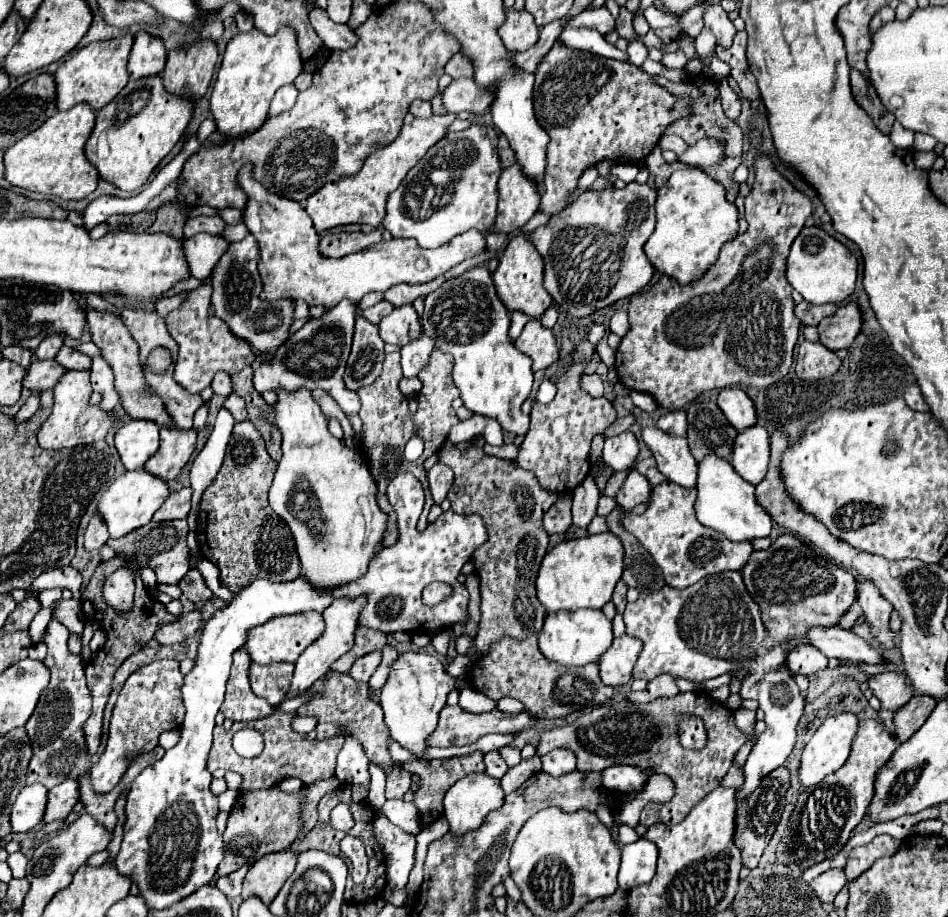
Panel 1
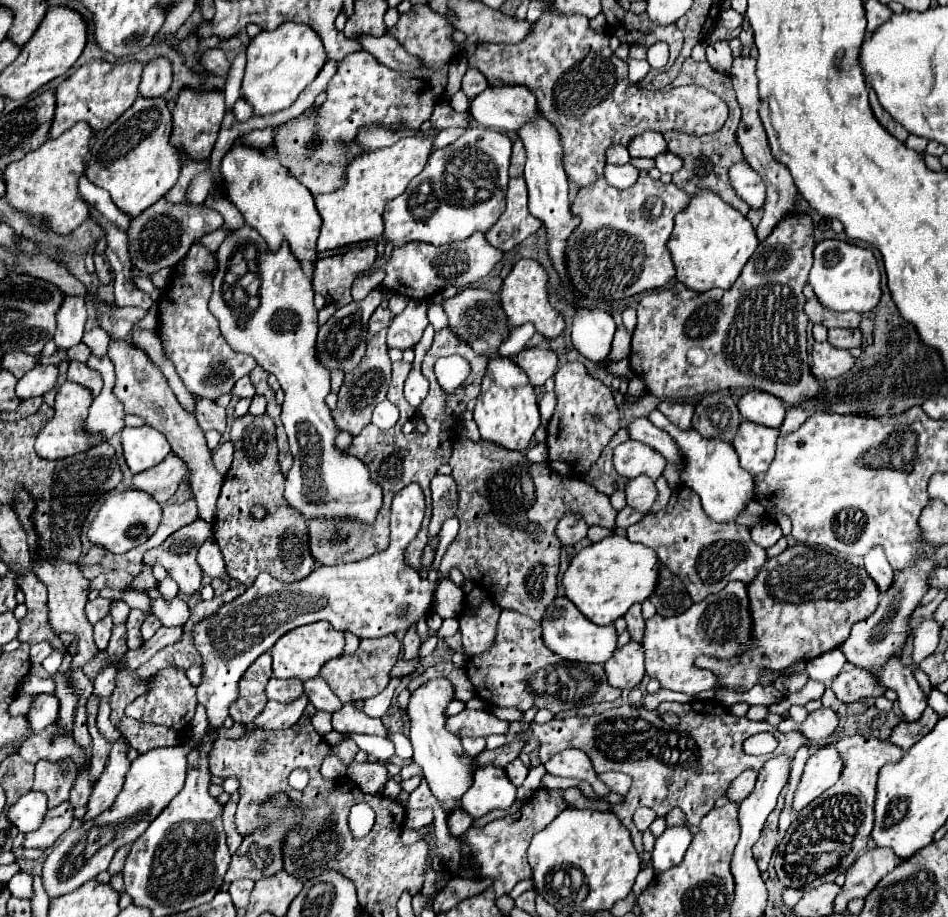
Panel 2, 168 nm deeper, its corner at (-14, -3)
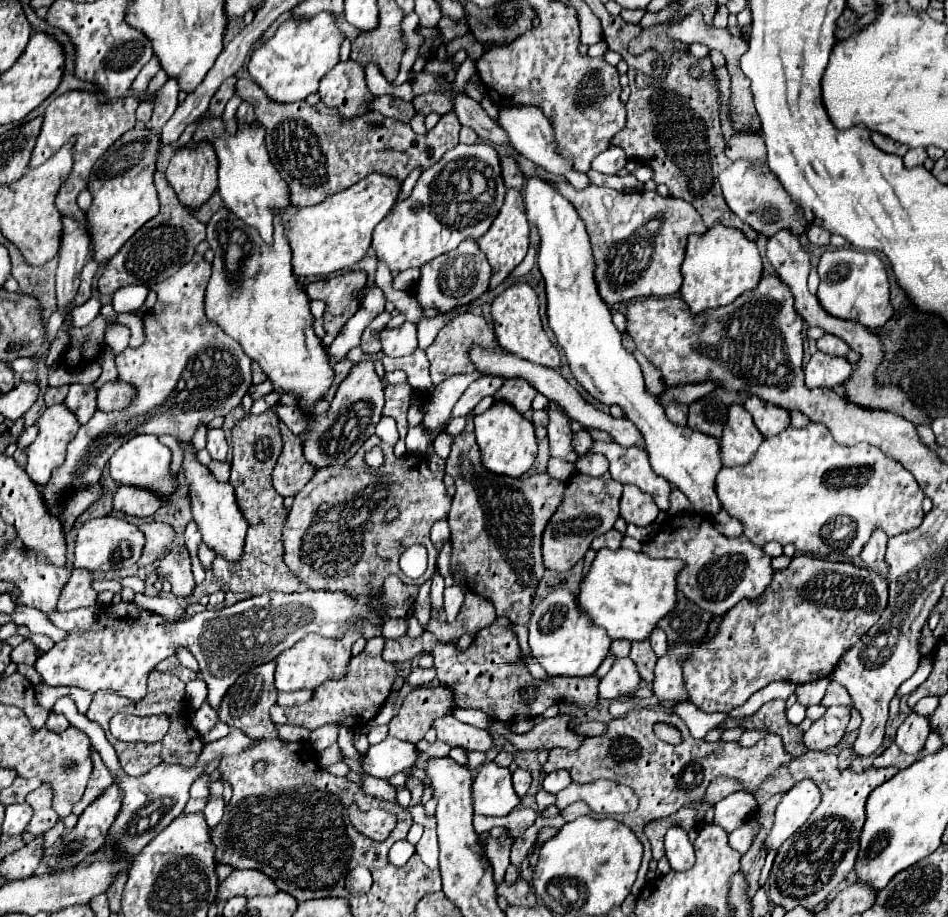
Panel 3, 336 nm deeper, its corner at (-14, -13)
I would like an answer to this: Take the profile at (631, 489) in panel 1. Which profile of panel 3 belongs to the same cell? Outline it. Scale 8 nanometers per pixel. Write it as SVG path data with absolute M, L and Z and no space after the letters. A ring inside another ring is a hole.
M624 485L624 493L620 499L620 517L626 519L626 523L634 525L650 525L658 515L658 507L650 495L640 491L638 487Z

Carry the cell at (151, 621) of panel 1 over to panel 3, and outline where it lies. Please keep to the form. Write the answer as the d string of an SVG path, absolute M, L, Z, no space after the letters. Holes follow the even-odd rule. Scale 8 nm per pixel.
M94 747L90 749L90 757L92 757L92 763L94 763L94 771L92 771L92 775L90 775L90 781L88 781L88 787L86 787L84 797L82 797L82 799L74 805L74 809L72 809L74 815L82 815L82 811L84 811L110 783L114 783L110 771L108 771L106 765L102 763L102 759L100 759L100 755L94 751Z

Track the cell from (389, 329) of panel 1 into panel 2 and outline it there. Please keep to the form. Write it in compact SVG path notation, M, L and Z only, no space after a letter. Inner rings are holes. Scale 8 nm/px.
M410 301L408 307L396 315L388 327L388 347L392 349L410 349L414 347L428 325L426 303Z

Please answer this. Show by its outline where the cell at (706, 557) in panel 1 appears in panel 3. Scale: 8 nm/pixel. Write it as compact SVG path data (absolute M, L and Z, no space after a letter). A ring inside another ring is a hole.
M696 511L670 515L656 537L642 545L642 553L648 557L682 559L684 569L678 573L676 587L712 615L724 615L744 597L756 599L772 581L770 557L762 551L762 547L750 543L746 535L734 539L726 537L716 529L710 517Z

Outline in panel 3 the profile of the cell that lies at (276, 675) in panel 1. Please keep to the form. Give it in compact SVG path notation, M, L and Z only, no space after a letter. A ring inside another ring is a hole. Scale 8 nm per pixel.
M372 637L368 639L364 651L358 657L352 657L348 663L348 673L342 679L330 679L326 683L322 683L318 687L318 691L314 693L312 701L304 703L304 705L296 705L296 707L282 707L282 705L274 705L270 709L270 717L274 723L296 723L302 727L318 729L326 723L338 723L338 725L346 725L346 727L354 727L356 731L364 729L380 711L380 707L384 705L388 691L392 687L394 677L398 675L396 667L392 663L386 663L382 659L382 647L384 647L384 637Z

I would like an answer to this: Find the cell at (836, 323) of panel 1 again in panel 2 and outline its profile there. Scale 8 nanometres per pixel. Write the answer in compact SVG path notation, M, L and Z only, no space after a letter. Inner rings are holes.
M828 329L828 343L842 349L860 347L862 333L860 329Z

